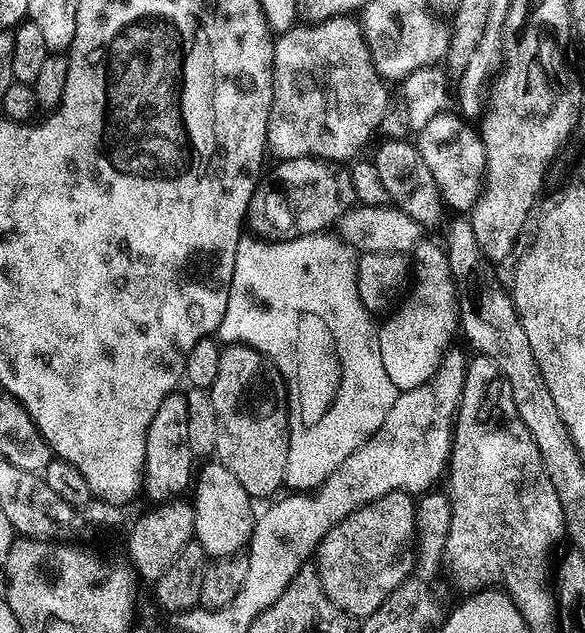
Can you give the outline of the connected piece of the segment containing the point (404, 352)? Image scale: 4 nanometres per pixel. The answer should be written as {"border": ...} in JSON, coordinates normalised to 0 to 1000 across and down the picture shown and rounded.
{"border":[[[774,442],[768,447],[768,477],[733,477],[733,483],[726,483],[726,490],[716,493],[706,506],[689,506],[689,502],[675,502],[667,498],[660,504],[660,512],[653,510],[646,517],[644,532],[648,534],[648,559],[655,559],[655,580],[662,583],[662,597],[668,597],[668,603],[675,603],[679,618],[694,619],[723,610],[723,603],[730,603],[730,597],[737,597],[737,591],[744,591],[757,559],[776,542],[774,529],[783,529],[783,524],[781,453]]]}

